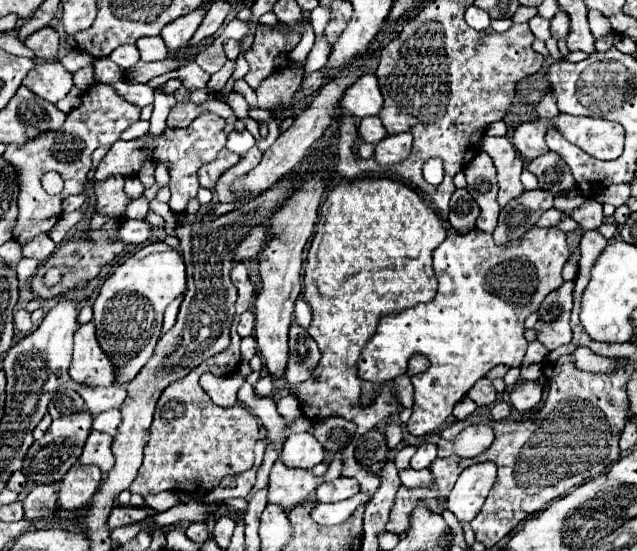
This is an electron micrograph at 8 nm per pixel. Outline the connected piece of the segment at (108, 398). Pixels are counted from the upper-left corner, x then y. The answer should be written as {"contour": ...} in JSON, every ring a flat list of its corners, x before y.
{"contour":[[71,380,67,384,69,384,69,388,73,388,73,390,77,390,81,394,81,398,85,400,87,412,93,418,99,412,105,412,105,410,111,410,111,408,121,408,121,402,127,398,127,392,121,386,79,386,79,384,71,382]]}

